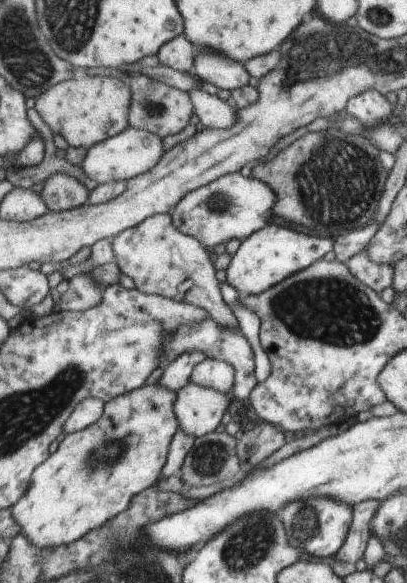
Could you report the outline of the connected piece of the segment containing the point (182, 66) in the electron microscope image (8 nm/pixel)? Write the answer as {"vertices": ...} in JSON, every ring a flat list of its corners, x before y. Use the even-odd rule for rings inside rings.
{"vertices":[[182,33,173,38,157,53,159,62,163,66,174,68,181,72,192,72,195,62,195,46,187,40,187,36]]}

